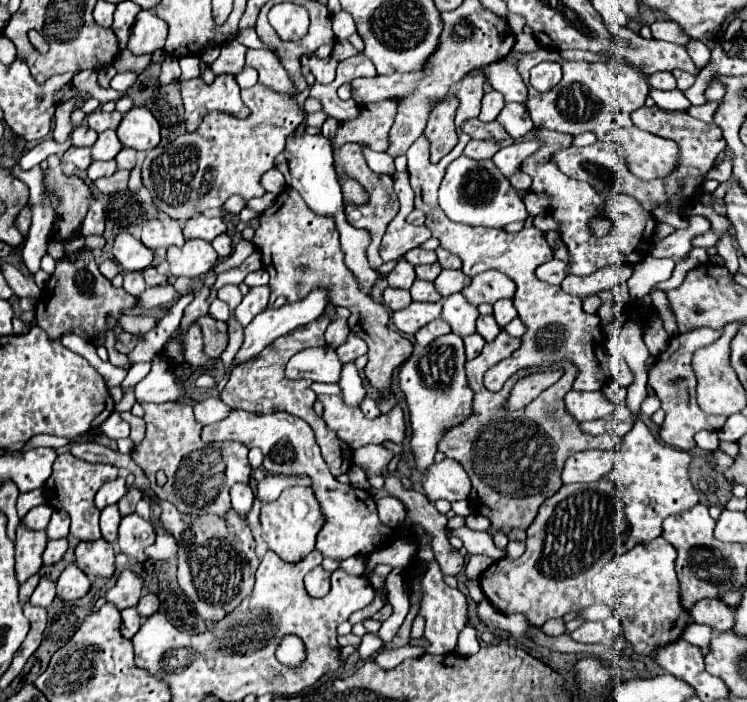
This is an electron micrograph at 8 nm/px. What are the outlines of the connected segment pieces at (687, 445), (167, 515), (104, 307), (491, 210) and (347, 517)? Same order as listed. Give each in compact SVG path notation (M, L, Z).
M698 329L698 331L690 331L690 333L682 333L682 335L674 335L668 343L668 349L664 353L660 353L654 361L654 365L650 367L650 375L648 375L648 385L654 389L656 397L662 401L662 409L666 413L664 425L660 427L660 437L664 443L674 445L678 449L692 449L694 443L694 435L702 429L712 429L718 431L726 417L712 417L700 411L698 403L696 403L696 373L692 369L692 355L696 349L712 345L716 339L720 337L720 331L714 329Z
M156 501L162 509L160 521L164 529L174 535L178 541L178 585L184 591L184 595L192 601L196 613L210 625L222 621L228 613L232 613L250 593L254 587L254 571L258 567L258 557L254 553L254 537L250 533L248 523L230 511L226 519L218 519L216 515L202 515L202 517L192 517L192 515L182 515L178 509L168 503L168 501Z
M82 251L74 263L70 263L66 257L56 261L56 271L50 275L50 281L46 283L42 297L36 303L36 325L40 323L46 335L54 341L66 333L74 333L86 339L88 343L94 343L94 337L96 341L106 337L108 317L120 321L124 309L138 309L138 307L140 307L138 299L126 295L124 289L112 287L112 283L98 271L98 263L94 261L94 255Z
M458 157L446 169L446 175L440 185L440 207L448 215L448 219L464 225L482 225L482 227L504 227L514 221L526 221L530 215L518 197L518 193L510 187L508 179L488 161L474 161L468 157Z
M232 411L230 417L206 425L202 429L202 441L214 443L214 441L238 441L246 445L248 449L258 447L264 455L264 471L272 475L306 475L312 481L314 497L320 503L324 525L322 531L316 537L316 549L330 559L344 561L348 557L366 557L374 549L382 549L388 543L394 543L396 539L404 537L404 531L398 527L388 527L378 519L374 497L366 489L350 487L350 483L340 483L328 469L326 461L320 455L320 447L316 445L314 431L308 423L302 419L276 411L270 415L256 415L246 411Z

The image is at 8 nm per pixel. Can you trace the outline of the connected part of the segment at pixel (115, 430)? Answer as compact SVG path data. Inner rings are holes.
M112 411L110 417L100 425L100 431L110 439L122 439L122 437L128 437L130 425L120 419L118 411Z

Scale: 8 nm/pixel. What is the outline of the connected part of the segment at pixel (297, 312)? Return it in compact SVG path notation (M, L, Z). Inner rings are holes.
M316 289L316 291L312 291L306 299L298 301L298 303L288 303L288 305L282 305L282 307L278 307L278 309L266 309L266 311L262 311L262 315L256 315L256 317L244 327L244 343L242 343L242 347L238 349L234 361L236 361L236 363L250 361L254 355L258 355L260 351L264 351L264 347L268 347L268 345L270 345L272 341L276 341L278 337L290 333L290 331L296 329L296 327L302 327L302 325L306 325L306 323L318 319L318 317L324 313L326 305L328 305L328 293L326 293L324 289L322 289L322 291Z

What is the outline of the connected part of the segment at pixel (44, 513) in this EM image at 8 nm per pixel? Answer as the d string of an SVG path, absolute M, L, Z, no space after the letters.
M42 503L34 509L30 509L22 519L20 523L26 527L26 529L46 529L48 527L48 521L50 521L50 515L52 515L52 507Z

